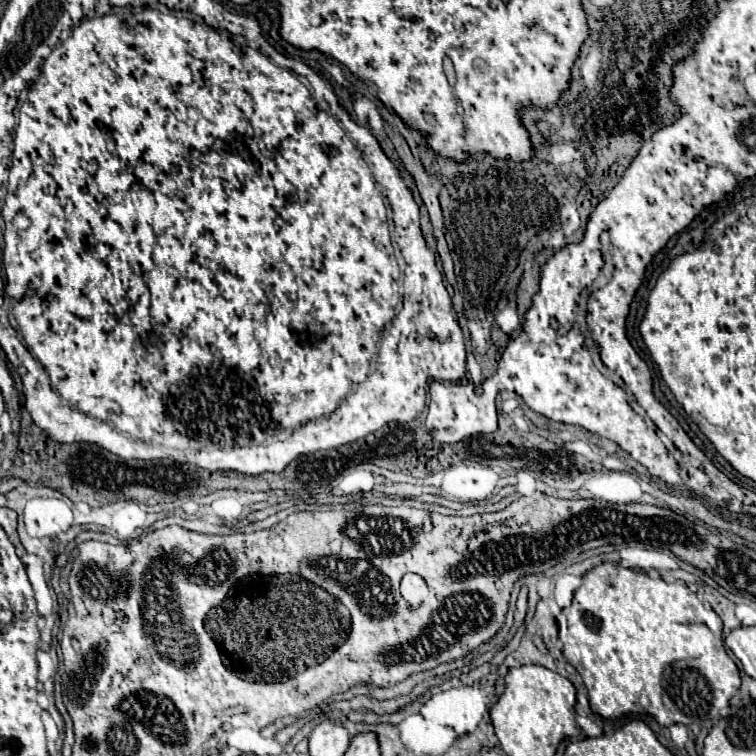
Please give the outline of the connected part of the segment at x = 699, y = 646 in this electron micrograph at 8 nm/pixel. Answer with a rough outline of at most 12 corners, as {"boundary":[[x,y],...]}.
{"boundary":[[602,563],[562,653],[604,719],[718,719],[740,689],[686,587]]}

